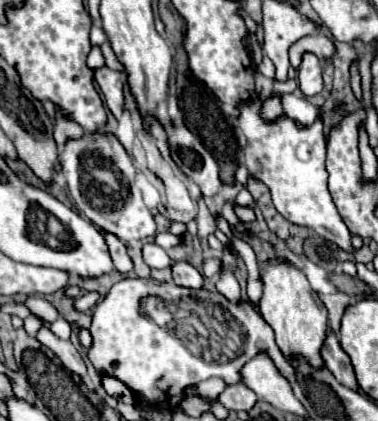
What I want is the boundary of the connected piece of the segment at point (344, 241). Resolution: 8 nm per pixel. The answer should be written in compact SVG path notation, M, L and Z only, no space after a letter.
M253 99L239 105L237 123L247 137L245 159L249 165L249 173L269 187L277 211L287 221L301 227L311 227L321 237L351 253L351 233L327 191L323 119L317 117L315 123L309 127L297 127L297 123L287 115L267 121L261 117L261 101Z

